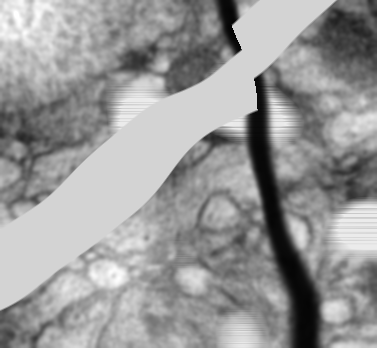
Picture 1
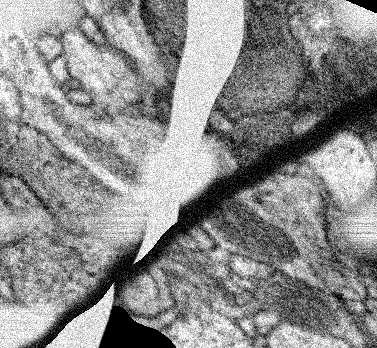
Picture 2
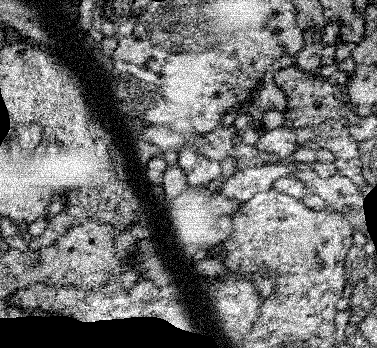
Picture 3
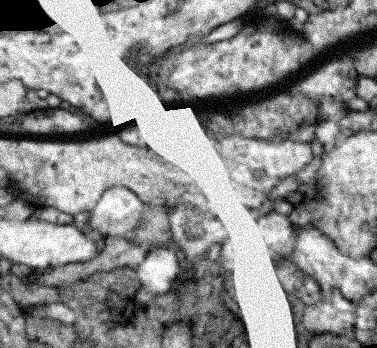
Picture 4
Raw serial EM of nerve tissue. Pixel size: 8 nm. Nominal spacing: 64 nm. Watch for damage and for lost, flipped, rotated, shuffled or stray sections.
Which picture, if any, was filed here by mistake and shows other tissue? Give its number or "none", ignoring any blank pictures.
3

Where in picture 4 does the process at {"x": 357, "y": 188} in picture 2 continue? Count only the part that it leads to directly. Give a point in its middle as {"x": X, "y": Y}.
{"x": 33, "y": 243}

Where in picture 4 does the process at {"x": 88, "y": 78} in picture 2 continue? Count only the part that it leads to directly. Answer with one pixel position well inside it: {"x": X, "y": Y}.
{"x": 319, "y": 259}

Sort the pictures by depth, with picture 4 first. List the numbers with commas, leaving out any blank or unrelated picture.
4, 1, 2

